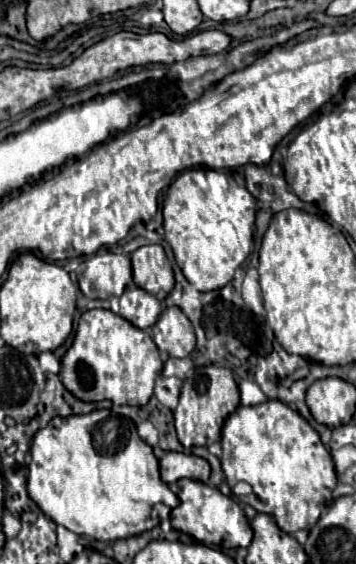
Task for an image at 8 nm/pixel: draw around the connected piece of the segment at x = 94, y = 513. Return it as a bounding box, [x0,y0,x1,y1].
[28,409,180,541]

